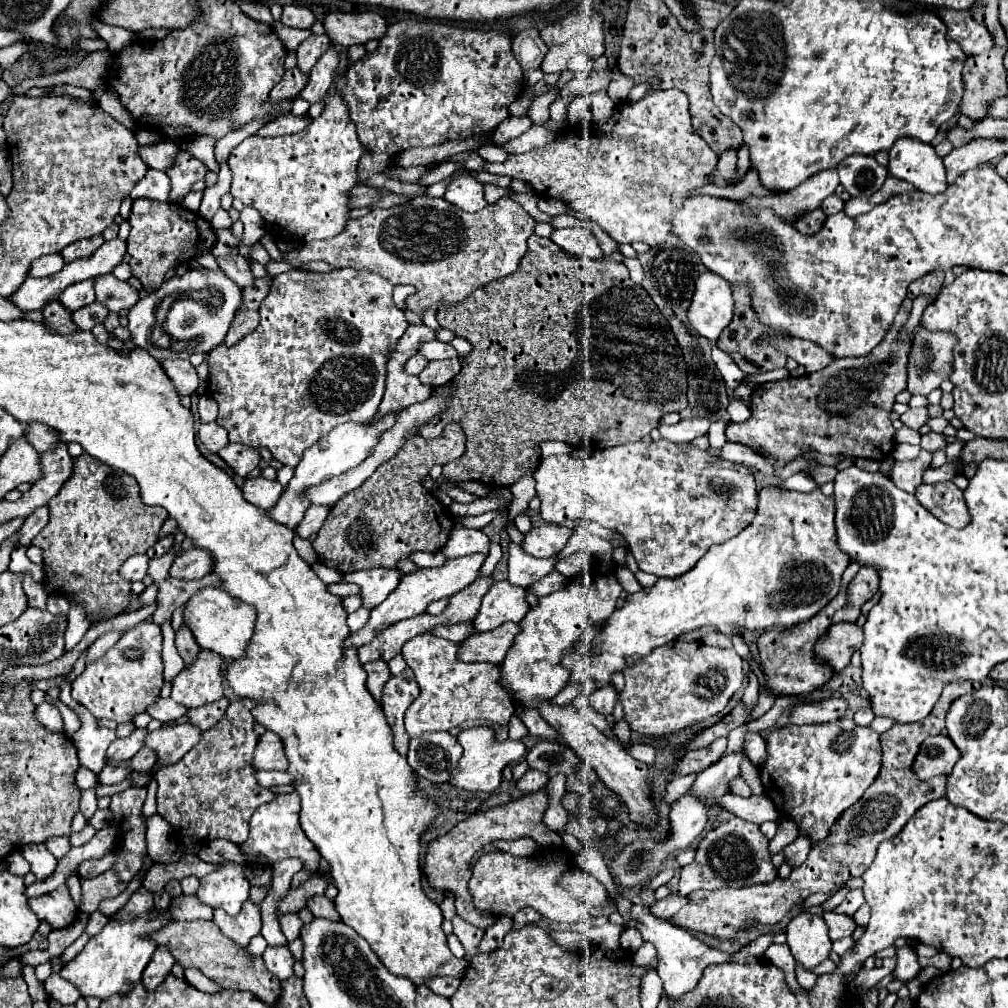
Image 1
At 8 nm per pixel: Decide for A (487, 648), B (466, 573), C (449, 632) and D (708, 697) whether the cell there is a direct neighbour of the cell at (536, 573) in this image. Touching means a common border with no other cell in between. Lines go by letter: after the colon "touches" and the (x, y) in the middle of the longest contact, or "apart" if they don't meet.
A: apart
B: apart
C: apart
D: apart

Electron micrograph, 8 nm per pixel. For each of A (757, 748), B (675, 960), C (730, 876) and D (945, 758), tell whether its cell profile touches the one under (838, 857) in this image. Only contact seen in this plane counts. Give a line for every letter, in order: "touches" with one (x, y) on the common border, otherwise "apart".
A: apart
B: touches (677, 925)
C: touches (731, 886)
D: touches (916, 756)

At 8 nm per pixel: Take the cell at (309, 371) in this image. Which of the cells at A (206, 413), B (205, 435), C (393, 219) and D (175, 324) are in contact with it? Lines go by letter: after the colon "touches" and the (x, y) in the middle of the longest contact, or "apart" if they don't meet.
A: touches (216, 403)
B: touches (224, 429)
C: touches (368, 272)
D: touches (214, 347)

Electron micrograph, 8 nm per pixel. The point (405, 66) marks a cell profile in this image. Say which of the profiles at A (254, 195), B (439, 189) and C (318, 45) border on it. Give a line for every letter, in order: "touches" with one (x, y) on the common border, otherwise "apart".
A: touches (350, 117)
B: apart
C: apart

